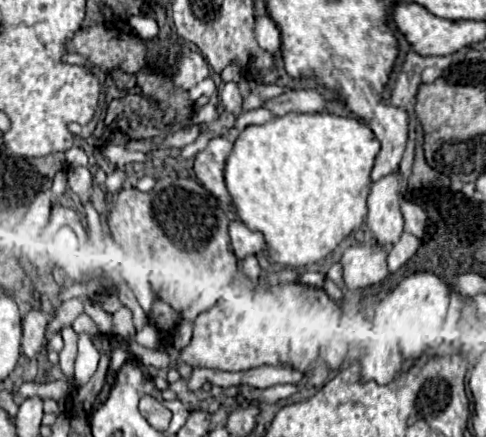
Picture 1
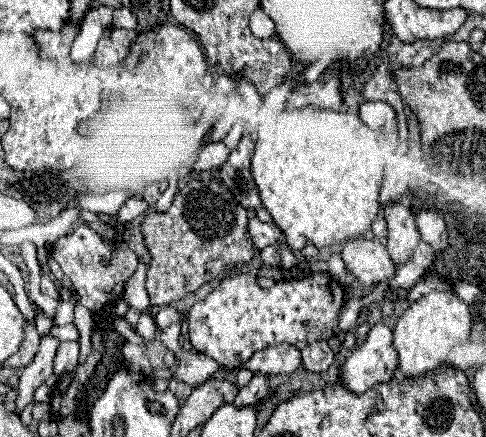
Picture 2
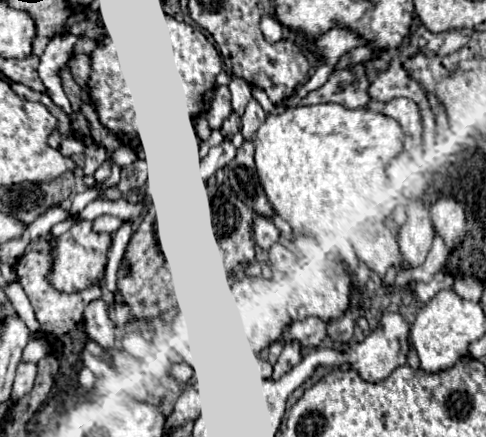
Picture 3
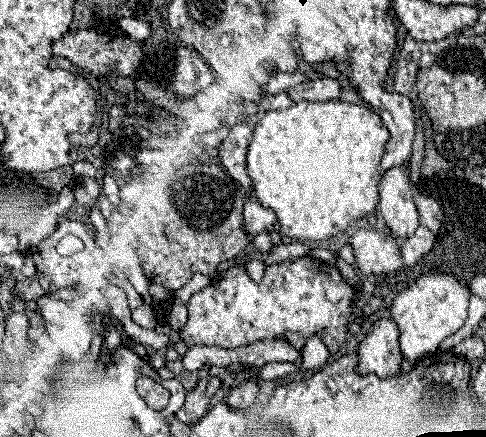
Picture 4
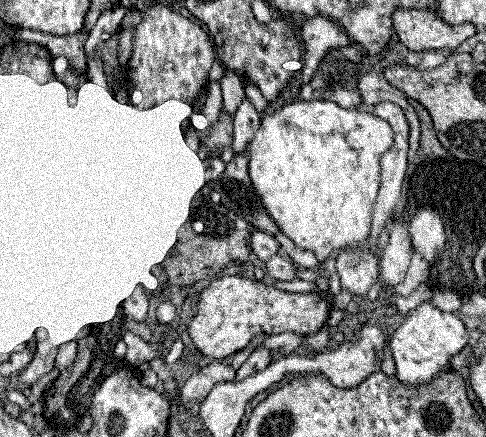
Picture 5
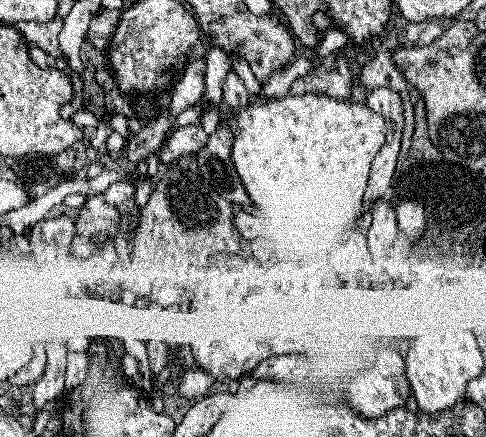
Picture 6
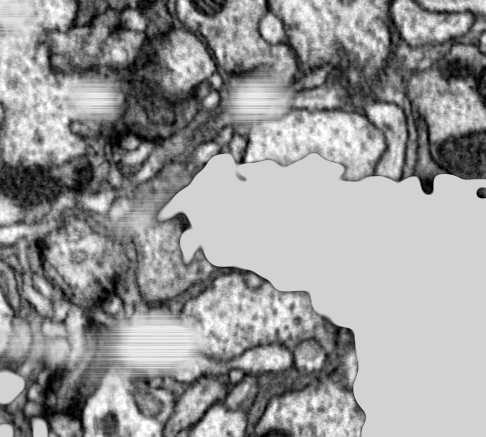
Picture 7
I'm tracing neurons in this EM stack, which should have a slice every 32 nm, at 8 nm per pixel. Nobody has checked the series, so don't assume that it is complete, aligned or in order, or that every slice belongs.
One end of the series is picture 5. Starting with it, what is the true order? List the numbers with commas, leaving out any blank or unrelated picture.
5, 3, 6, 2, 7, 4, 1

